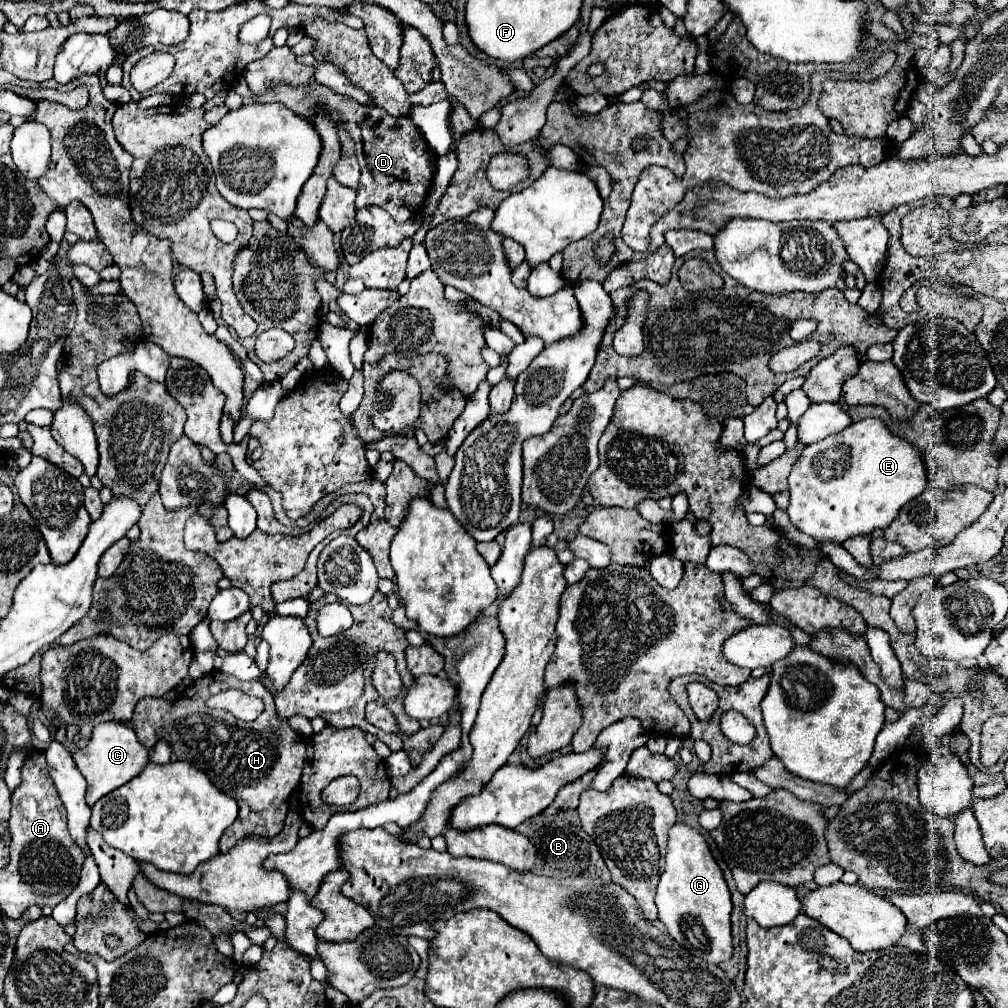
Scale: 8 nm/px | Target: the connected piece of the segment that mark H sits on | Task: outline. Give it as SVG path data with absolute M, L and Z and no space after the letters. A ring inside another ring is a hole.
M214 670L188 686L174 702L168 702L164 698L142 698L134 708L132 724L140 742L144 742L148 748L154 746L154 740L158 736L156 732L158 728L162 728L178 760L186 760L202 770L220 792L232 796L238 802L240 814L224 832L224 838L220 840L220 854L226 854L236 846L238 840L252 834L264 838L280 834L288 812L288 800L300 784L306 760L306 742L288 726L286 720L278 718L274 698L260 682L244 682L230 674ZM246 684L250 684L252 694L258 696L266 706L266 710L254 722L244 722L228 712L210 710L206 706L206 700L212 694L230 688L246 690ZM268 726L278 732L278 740L266 734Z

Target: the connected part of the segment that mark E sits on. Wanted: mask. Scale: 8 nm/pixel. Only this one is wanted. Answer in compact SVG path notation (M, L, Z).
M866 418L838 434L832 434L820 442L808 444L796 460L790 476L790 508L788 516L796 528L814 536L818 542L832 540L842 544L858 534L872 534L888 526L900 508L926 490L930 484L930 470L926 456L906 438L892 434L880 418Z

